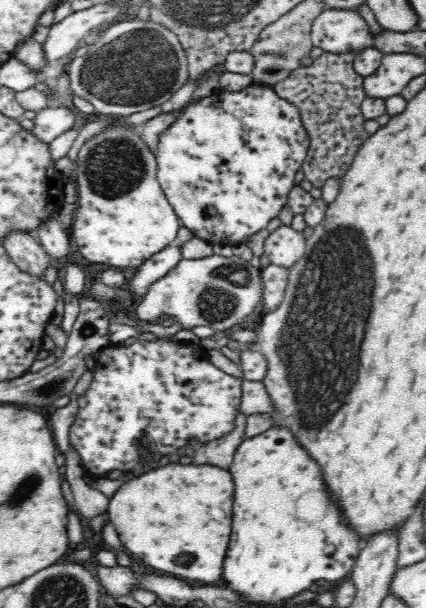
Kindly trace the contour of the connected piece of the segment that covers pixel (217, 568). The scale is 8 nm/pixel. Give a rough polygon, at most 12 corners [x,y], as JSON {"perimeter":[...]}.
{"perimeter":[[170,462],[109,500],[148,566],[221,582],[234,484]]}

